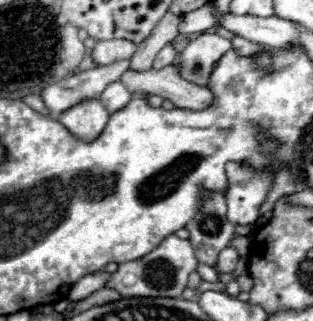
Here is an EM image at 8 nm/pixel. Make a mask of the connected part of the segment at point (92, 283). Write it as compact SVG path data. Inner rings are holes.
M98 272L98 274L88 274L84 278L80 278L68 292L70 300L84 300L86 296L94 294L96 290L100 290L108 280L106 272Z

